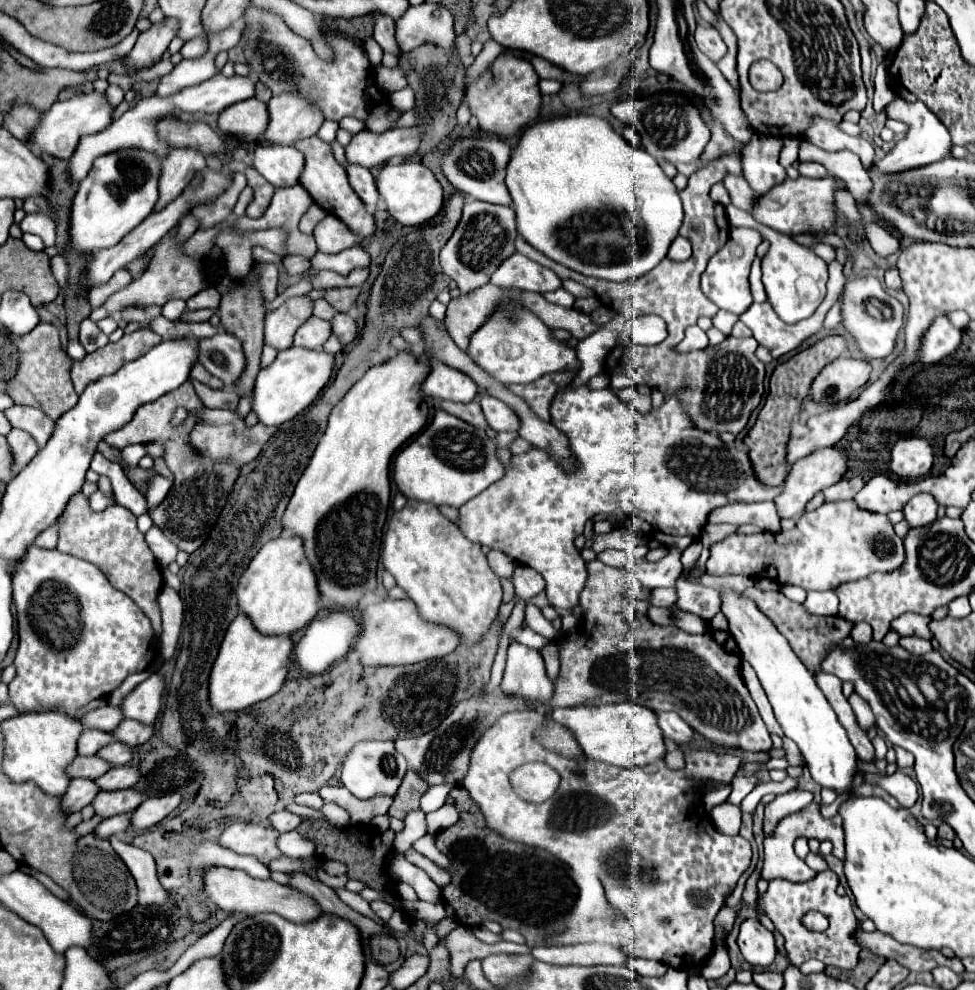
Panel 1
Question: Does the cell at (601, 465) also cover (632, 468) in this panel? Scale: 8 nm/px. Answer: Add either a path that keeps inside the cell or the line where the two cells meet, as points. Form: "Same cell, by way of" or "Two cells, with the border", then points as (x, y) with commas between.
Same cell, by way of (617, 466)

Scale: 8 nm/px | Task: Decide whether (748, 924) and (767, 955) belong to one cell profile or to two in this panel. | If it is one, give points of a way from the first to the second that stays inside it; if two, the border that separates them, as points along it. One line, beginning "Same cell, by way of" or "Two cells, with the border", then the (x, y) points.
Same cell, by way of (759, 938), (767, 949)

